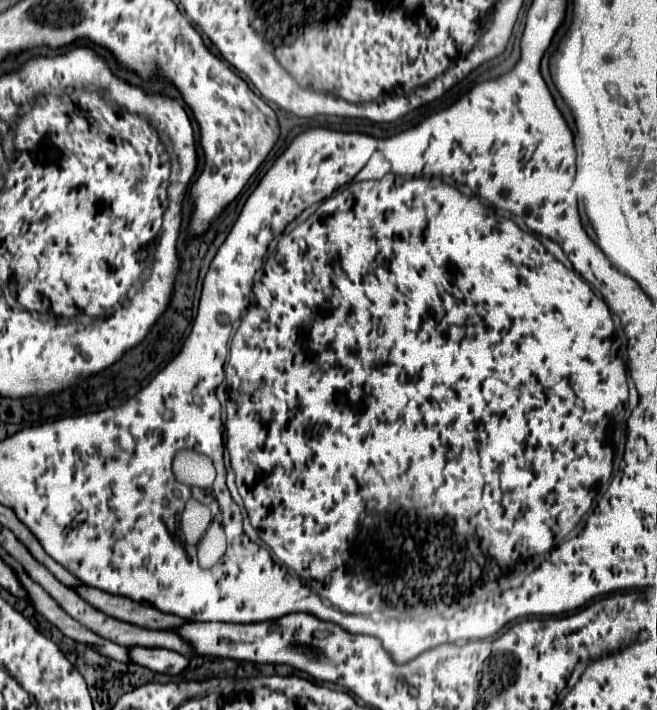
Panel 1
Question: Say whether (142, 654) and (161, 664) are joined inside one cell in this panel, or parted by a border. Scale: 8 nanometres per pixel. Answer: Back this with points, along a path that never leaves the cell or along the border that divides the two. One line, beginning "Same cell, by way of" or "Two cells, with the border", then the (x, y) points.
Same cell, by way of (152, 662)

